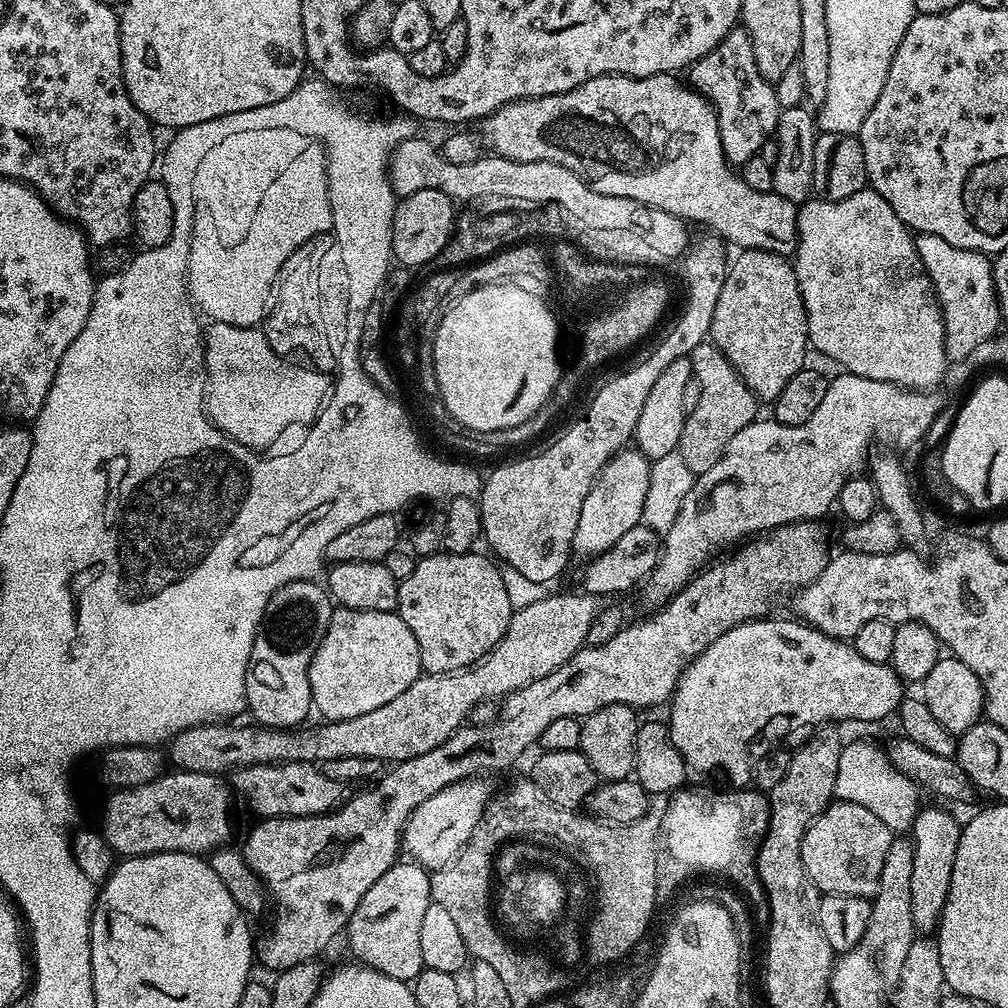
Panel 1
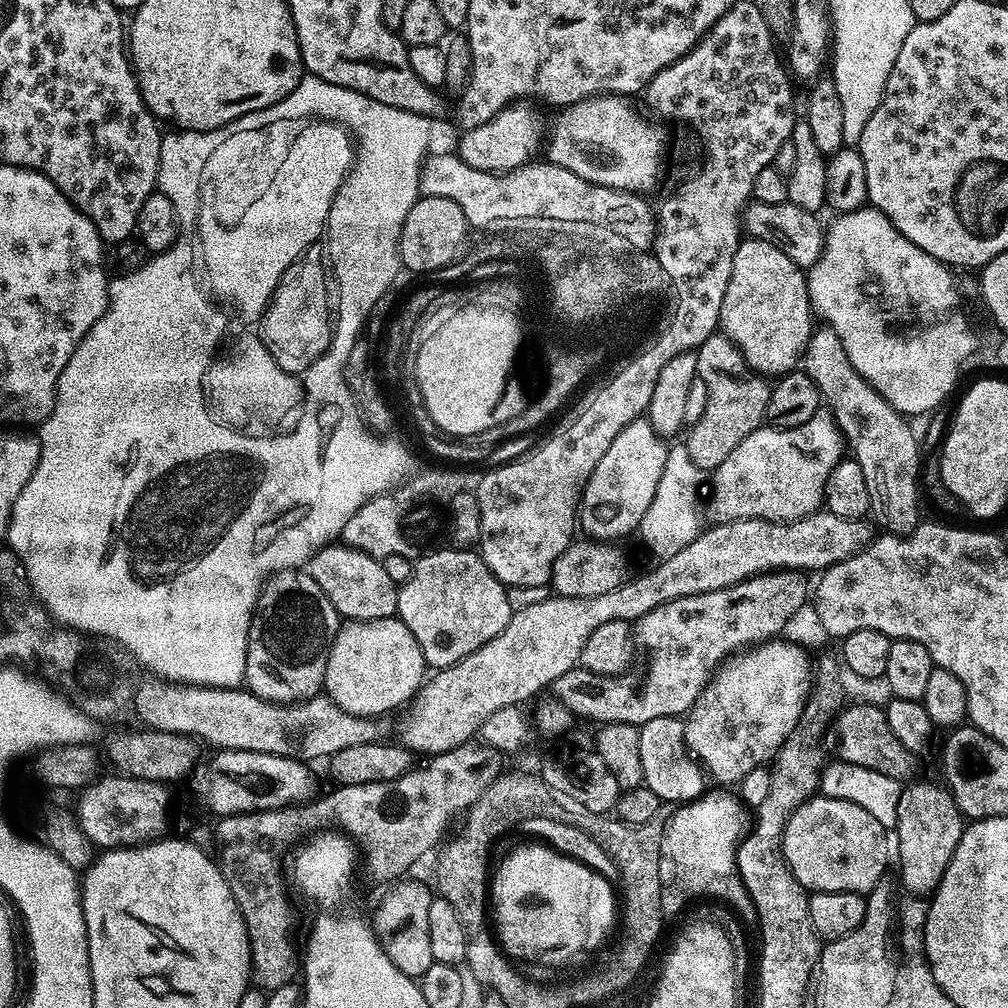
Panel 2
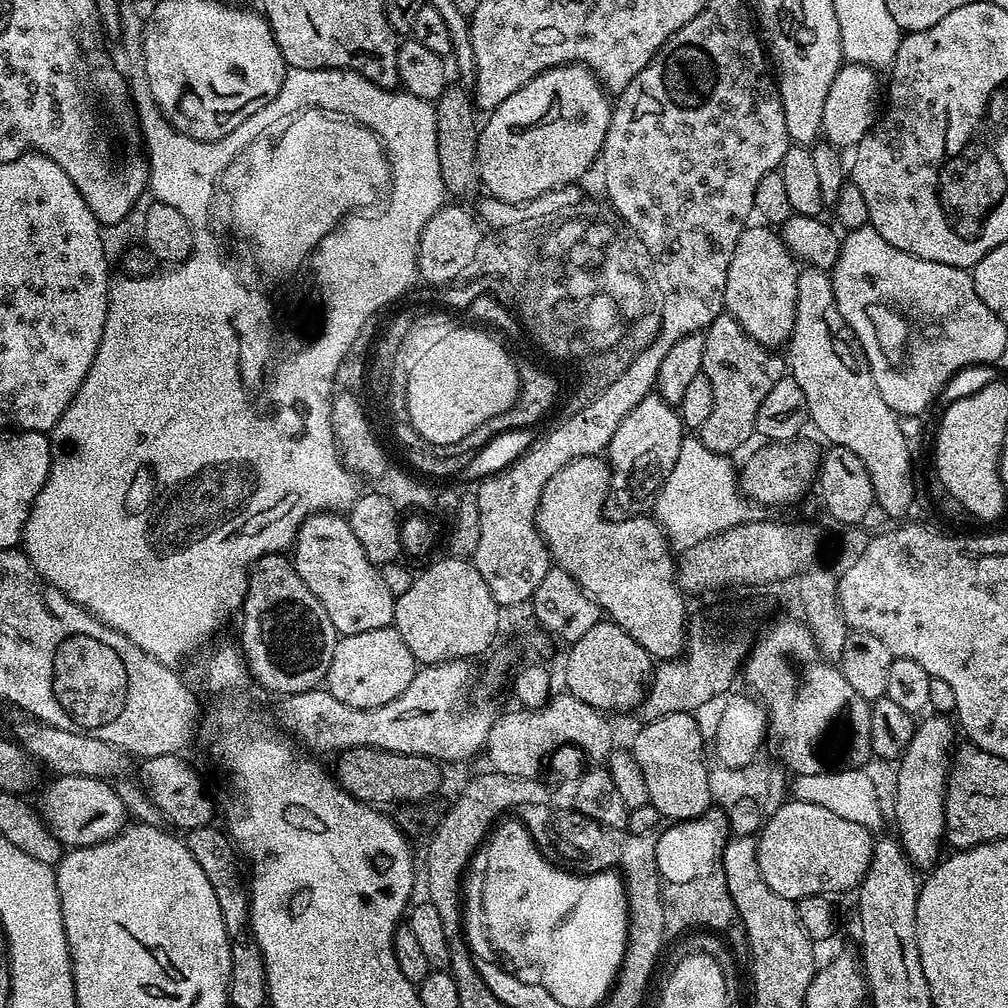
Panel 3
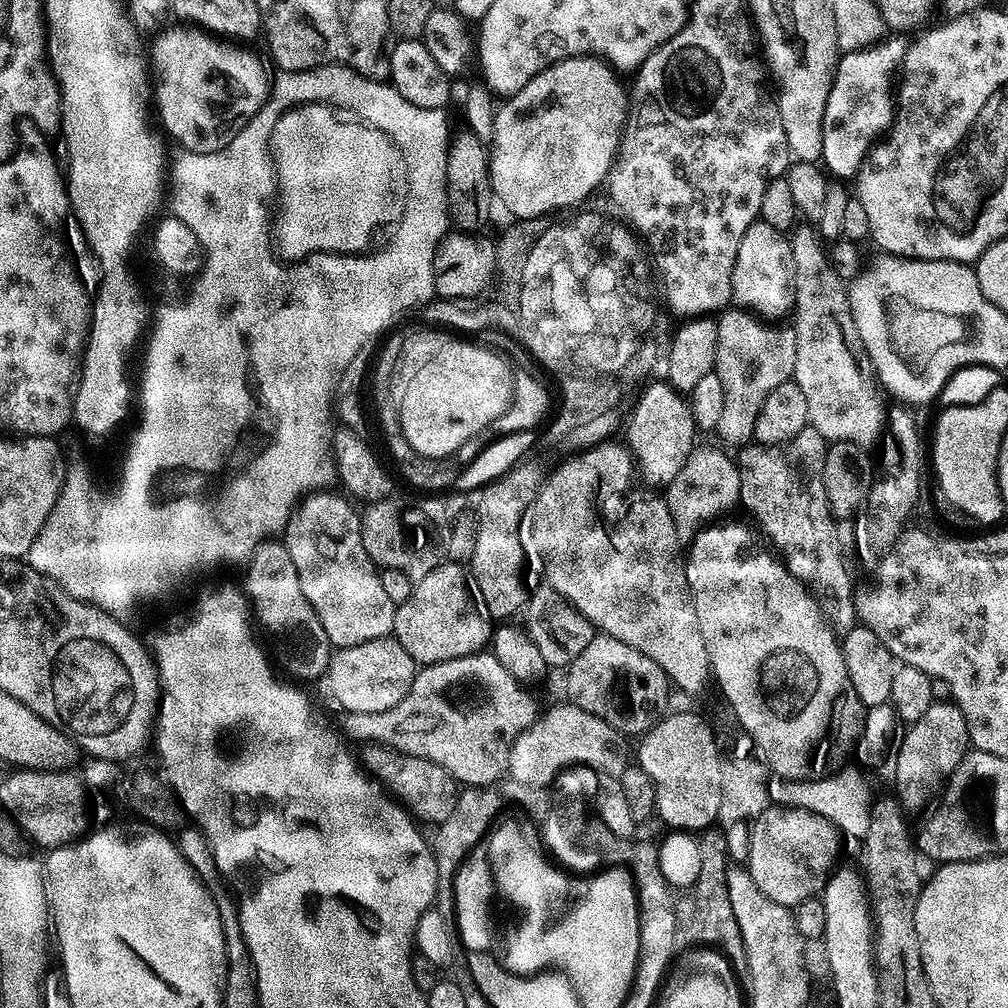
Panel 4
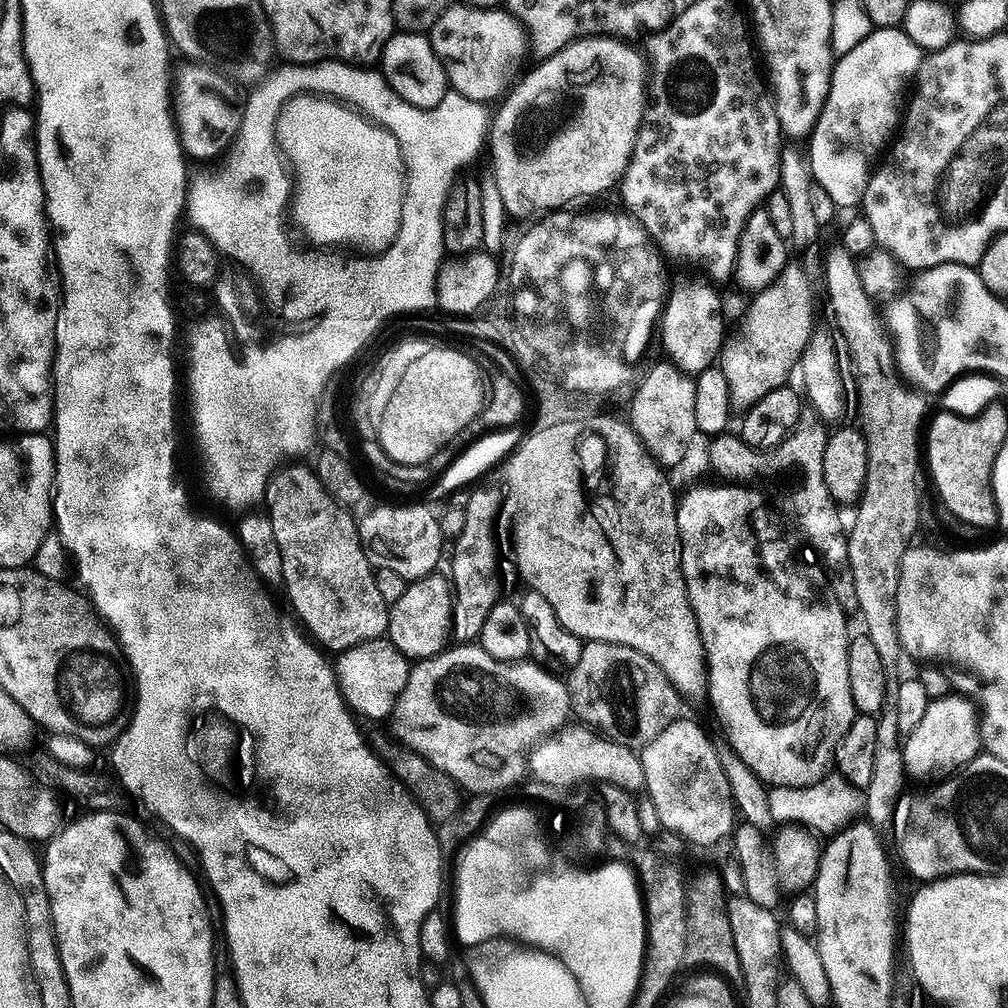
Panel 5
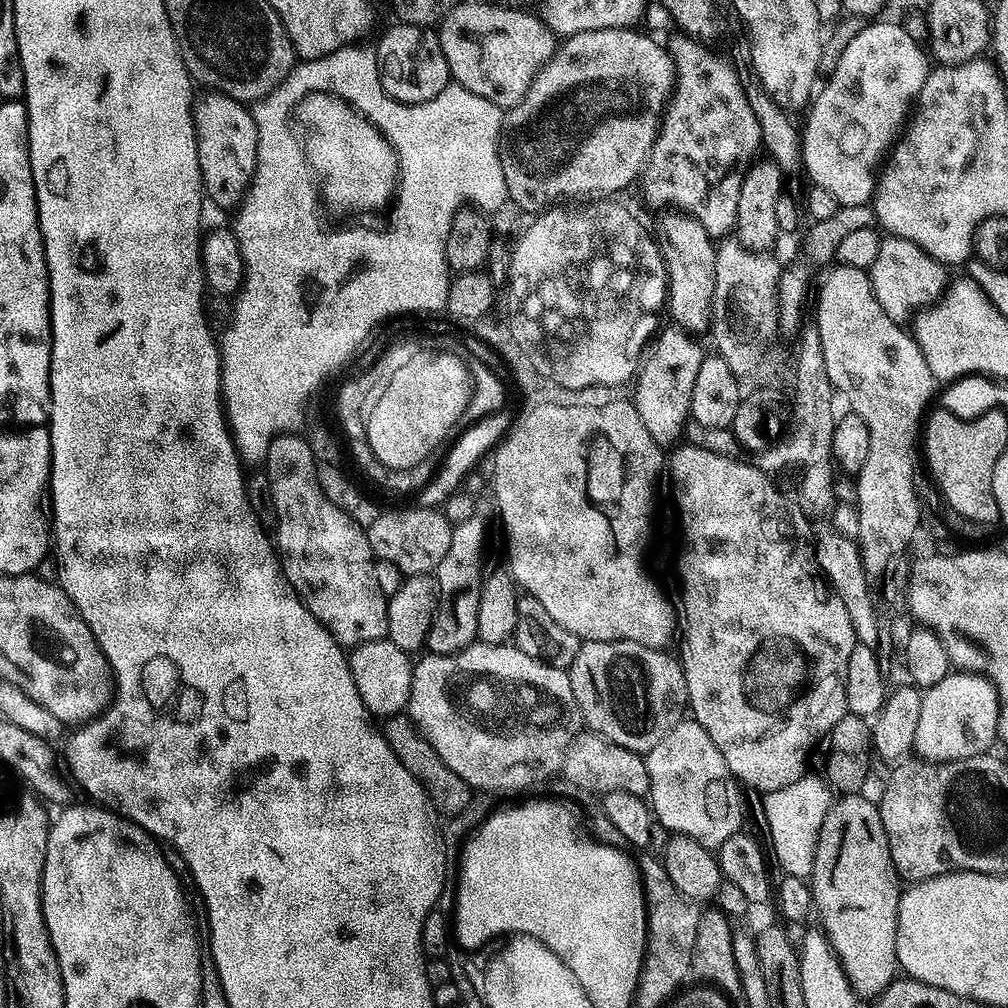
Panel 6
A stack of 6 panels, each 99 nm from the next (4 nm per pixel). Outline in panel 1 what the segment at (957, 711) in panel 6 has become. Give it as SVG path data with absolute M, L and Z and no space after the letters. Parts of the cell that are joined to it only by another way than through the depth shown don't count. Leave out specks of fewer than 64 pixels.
M921 807L910 829L914 846L914 871L910 877L910 914L917 933L932 934L940 927L940 915L948 901L950 874L954 874L954 854L962 831L961 821L956 821L940 808Z

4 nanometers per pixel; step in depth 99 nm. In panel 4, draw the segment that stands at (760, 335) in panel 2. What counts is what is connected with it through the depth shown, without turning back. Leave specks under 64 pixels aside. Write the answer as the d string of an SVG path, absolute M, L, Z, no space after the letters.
M757 218L742 234L732 271L732 299L737 305L766 318L780 318L793 305L791 239Z

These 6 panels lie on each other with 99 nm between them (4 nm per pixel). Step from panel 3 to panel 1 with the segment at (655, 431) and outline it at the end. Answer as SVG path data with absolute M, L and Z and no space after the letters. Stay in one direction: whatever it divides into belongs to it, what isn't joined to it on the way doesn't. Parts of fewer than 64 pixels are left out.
M632 446L625 447L606 462L592 484L590 494L586 494L586 502L582 502L582 514L578 514L578 530L574 530L572 543L572 551L577 557L591 558L610 550L626 530L641 523L651 468L648 457Z

